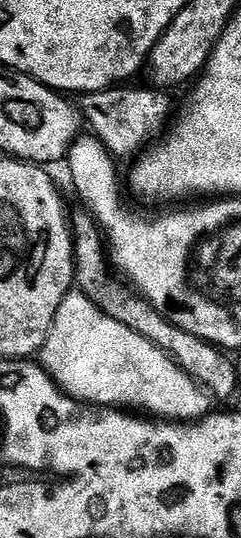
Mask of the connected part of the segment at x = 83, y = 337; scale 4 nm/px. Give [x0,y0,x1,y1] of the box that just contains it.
[41,292,209,422]

